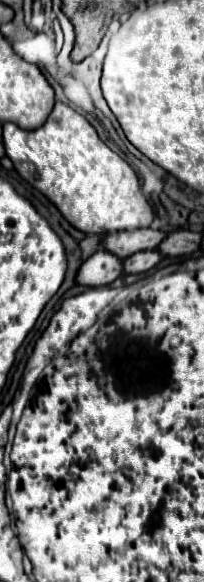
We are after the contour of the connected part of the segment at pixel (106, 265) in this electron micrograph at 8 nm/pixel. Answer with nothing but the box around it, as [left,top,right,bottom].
[77,250,123,286]

